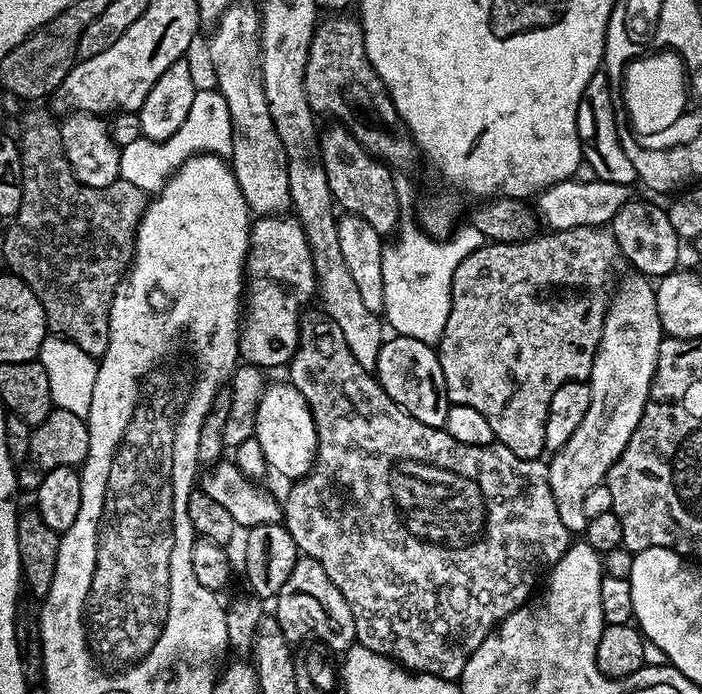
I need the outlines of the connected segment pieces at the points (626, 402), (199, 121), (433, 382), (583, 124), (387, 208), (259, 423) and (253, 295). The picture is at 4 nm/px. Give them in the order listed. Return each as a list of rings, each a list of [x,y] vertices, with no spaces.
[[[639,274],[633,277],[633,280],[622,281],[617,288],[615,285],[614,295],[608,301],[600,346],[586,380],[590,386],[590,410],[586,410],[586,418],[582,418],[582,426],[574,430],[570,442],[551,453],[547,461],[550,494],[554,494],[558,518],[562,518],[562,526],[566,526],[570,534],[583,534],[586,530],[588,519],[582,502],[586,502],[586,494],[590,494],[594,486],[605,483],[610,466],[614,466],[622,450],[626,450],[646,410],[660,357],[660,343],[666,339],[649,277]]]
[[[216,88],[197,92],[190,105],[184,124],[164,141],[154,141],[146,137],[140,138],[121,147],[119,158],[120,179],[129,181],[131,185],[144,191],[145,194],[159,192],[165,182],[191,156],[213,154],[221,158],[231,157],[233,152],[233,124],[226,98]]]
[[[389,335],[385,339],[376,359],[374,369],[376,381],[390,394],[390,398],[402,410],[426,426],[443,428],[449,410],[446,382],[442,378],[440,353],[435,347],[415,338]]]
[[[601,70],[586,82],[586,90],[582,90],[582,102],[578,102],[578,138],[580,139],[580,155],[594,170],[597,180],[618,182],[629,186],[637,183],[634,162],[622,150],[622,142],[618,134],[618,122],[614,110],[614,98],[610,90],[608,73]]]
[[[328,126],[319,133],[318,136],[318,159],[326,170],[326,182],[332,191],[332,199],[345,213],[362,218],[374,226],[381,234],[390,234],[397,231],[399,222],[399,210],[397,191],[394,190],[395,175],[393,169],[381,163],[376,157],[369,154],[354,138],[354,134],[343,126]]]
[[[291,382],[269,383],[258,402],[254,436],[262,446],[265,462],[272,472],[285,476],[288,482],[301,480],[316,460],[316,423],[306,398]]]
[[[264,214],[252,225],[246,265],[246,307],[240,326],[240,354],[255,368],[291,364],[300,344],[300,311],[317,295],[314,258],[304,227],[292,214]]]

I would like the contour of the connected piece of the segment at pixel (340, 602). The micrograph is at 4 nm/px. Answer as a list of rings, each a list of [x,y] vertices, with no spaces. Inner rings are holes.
[[[301,555],[296,561],[294,570],[290,570],[290,578],[286,578],[286,586],[274,597],[274,615],[282,626],[282,634],[286,634],[289,644],[299,646],[303,640],[317,640],[325,649],[333,648],[338,654],[344,654],[357,643],[354,614],[342,598],[342,590],[330,582],[330,574],[322,570],[314,558]]]

